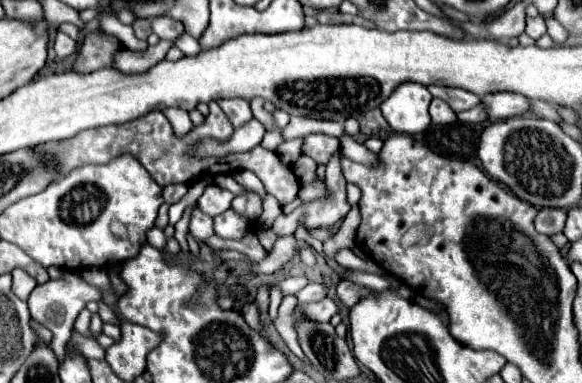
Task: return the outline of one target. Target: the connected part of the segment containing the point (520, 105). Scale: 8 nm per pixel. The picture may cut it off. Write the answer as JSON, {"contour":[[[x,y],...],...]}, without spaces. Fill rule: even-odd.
{"contour":[[[516,93],[484,95],[482,103],[488,107],[490,121],[510,119],[510,117],[516,117],[516,115],[524,115],[532,107],[532,103],[524,95],[516,95]]]}

